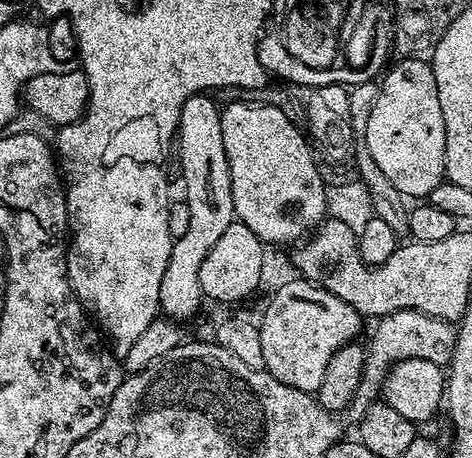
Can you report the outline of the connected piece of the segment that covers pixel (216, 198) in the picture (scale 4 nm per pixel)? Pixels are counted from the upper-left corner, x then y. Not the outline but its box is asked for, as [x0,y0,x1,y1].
[159,93,236,321]

